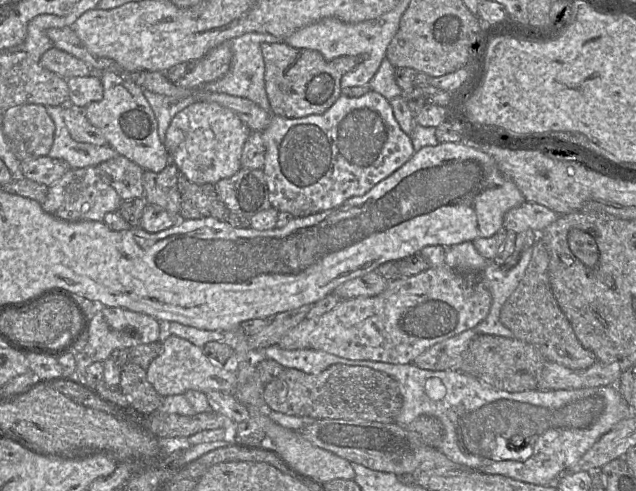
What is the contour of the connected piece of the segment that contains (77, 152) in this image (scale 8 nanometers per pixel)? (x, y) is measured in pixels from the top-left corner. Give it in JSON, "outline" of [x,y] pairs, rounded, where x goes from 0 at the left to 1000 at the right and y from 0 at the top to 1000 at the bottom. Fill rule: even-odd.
{"outline":[[[71,216],[86,253],[83,295],[75,318],[104,328],[113,344],[151,340],[157,332],[181,322],[187,312],[171,295],[153,297],[118,287],[97,238],[97,216]]]}

